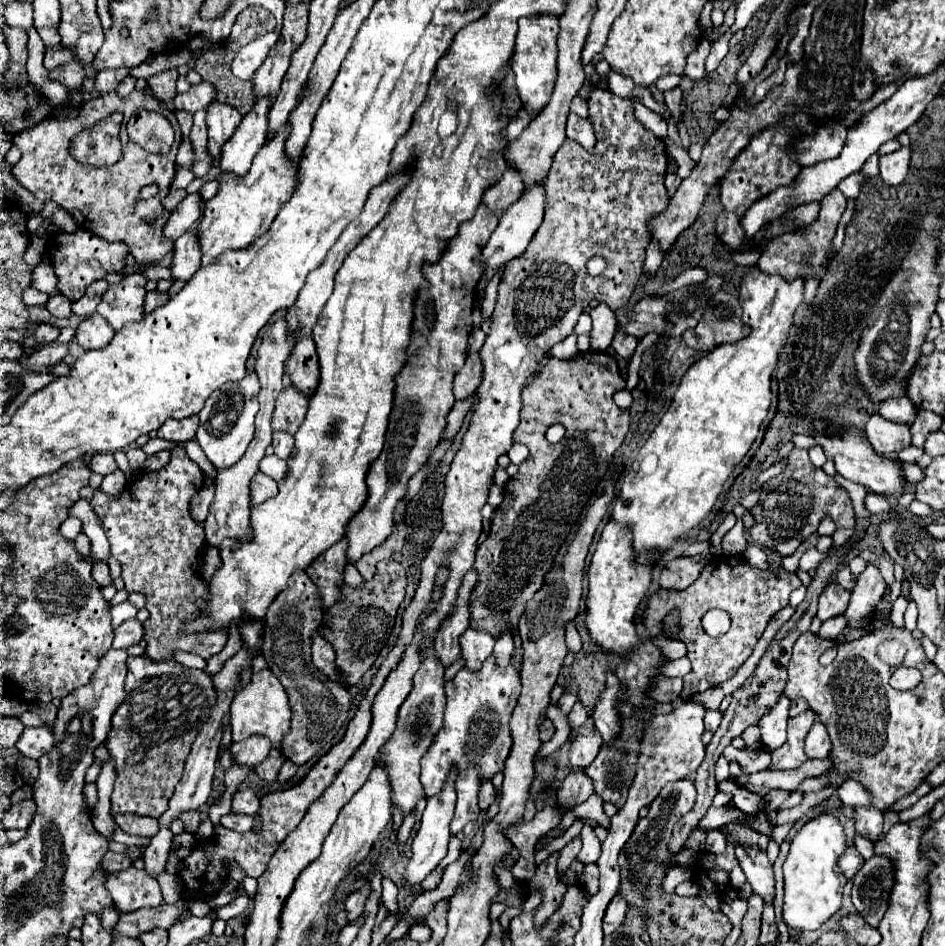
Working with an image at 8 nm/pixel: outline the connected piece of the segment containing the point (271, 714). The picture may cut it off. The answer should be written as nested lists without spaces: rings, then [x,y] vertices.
[[[267,668],[261,672],[253,672],[249,684],[243,686],[241,690],[237,690],[237,694],[231,702],[233,742],[249,738],[251,734],[263,734],[271,740],[273,748],[279,748],[283,734],[287,734],[287,730],[289,730],[289,722],[291,722],[291,710],[289,710],[287,694],[285,694],[279,678],[275,678],[275,674],[271,674],[271,670],[267,670]]]

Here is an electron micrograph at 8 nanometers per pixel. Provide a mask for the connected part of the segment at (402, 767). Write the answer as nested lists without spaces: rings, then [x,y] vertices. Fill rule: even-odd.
[[[431,654],[423,660],[419,672],[413,678],[413,690],[409,692],[407,700],[399,708],[397,728],[389,738],[389,742],[381,748],[381,758],[387,762],[387,774],[391,778],[393,804],[401,808],[405,816],[425,796],[423,786],[419,782],[419,760],[427,752],[427,746],[431,746],[435,734],[439,732],[439,726],[443,724],[443,706],[445,706],[443,672],[445,666],[437,656]]]

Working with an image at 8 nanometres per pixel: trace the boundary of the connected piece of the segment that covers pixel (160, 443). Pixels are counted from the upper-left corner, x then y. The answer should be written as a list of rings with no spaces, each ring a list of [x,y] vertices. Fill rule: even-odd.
[[[153,438],[153,440],[149,440],[145,446],[143,446],[143,452],[147,454],[147,456],[153,456],[153,454],[157,454],[157,452],[161,452],[161,450],[171,450],[175,444],[173,442],[167,442],[167,440],[163,440],[163,438]]]

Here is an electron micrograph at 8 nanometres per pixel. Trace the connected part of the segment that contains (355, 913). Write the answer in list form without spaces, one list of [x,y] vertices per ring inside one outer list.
[[[367,884],[363,890],[359,890],[359,892],[355,892],[355,894],[351,894],[351,896],[347,898],[345,910],[347,910],[347,922],[349,922],[349,924],[357,922],[359,914],[363,912],[363,902],[365,902],[365,898],[367,898],[367,890],[371,890],[371,884]]]

